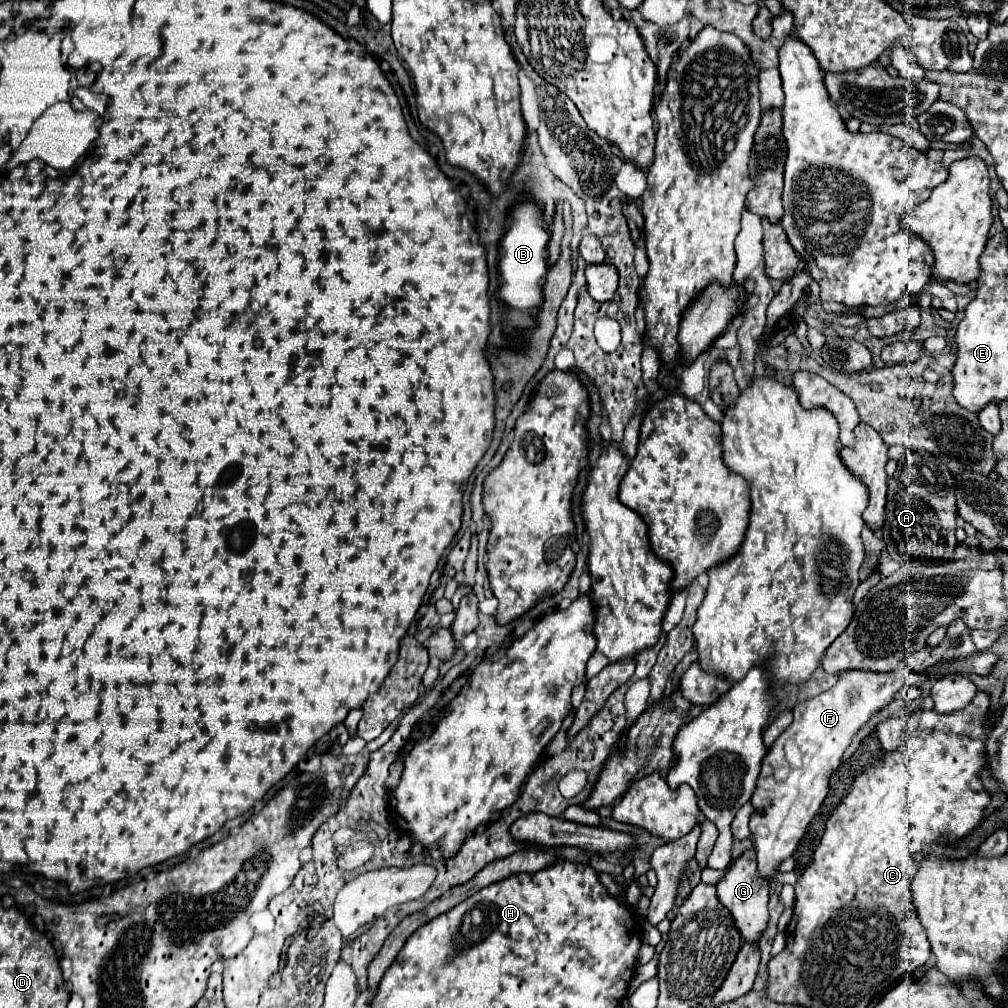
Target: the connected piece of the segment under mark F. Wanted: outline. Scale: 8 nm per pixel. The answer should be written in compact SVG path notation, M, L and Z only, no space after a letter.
M905 663L891 673L847 671L839 677L833 689L793 707L793 723L767 751L755 793L751 797L755 811L751 815L749 829L755 841L759 873L765 881L773 881L779 863L791 857L803 839L807 825L827 797L829 777L839 767L841 755L851 737L873 713L885 707L899 689L919 685L923 679L925 673L915 673Z

